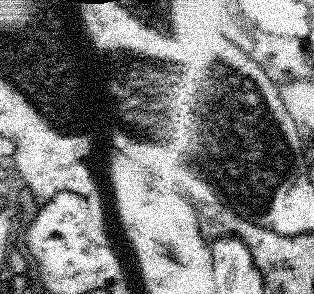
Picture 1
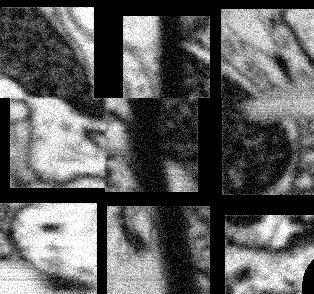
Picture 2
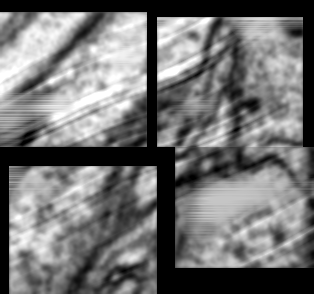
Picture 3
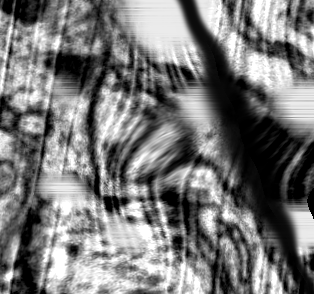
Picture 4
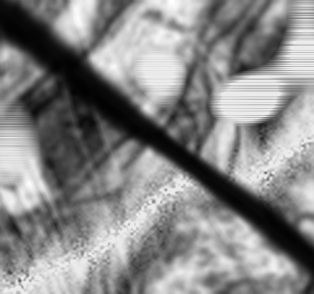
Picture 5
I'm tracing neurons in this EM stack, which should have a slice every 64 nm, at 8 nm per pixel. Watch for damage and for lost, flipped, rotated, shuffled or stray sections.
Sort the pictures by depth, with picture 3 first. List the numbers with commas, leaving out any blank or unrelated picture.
3, 4, 5, 1, 2

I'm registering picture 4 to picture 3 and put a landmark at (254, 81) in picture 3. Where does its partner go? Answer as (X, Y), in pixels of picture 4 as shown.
(73, 51)

